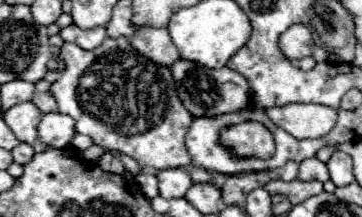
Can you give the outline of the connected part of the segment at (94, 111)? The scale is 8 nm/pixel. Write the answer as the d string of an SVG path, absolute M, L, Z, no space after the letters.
M107 37L91 51L63 43L59 57L67 69L51 85L51 95L59 111L75 119L77 133L89 135L103 149L133 157L141 167L169 169L191 163L185 149L185 133L193 115L179 101L169 67L157 65L137 53L127 37Z

